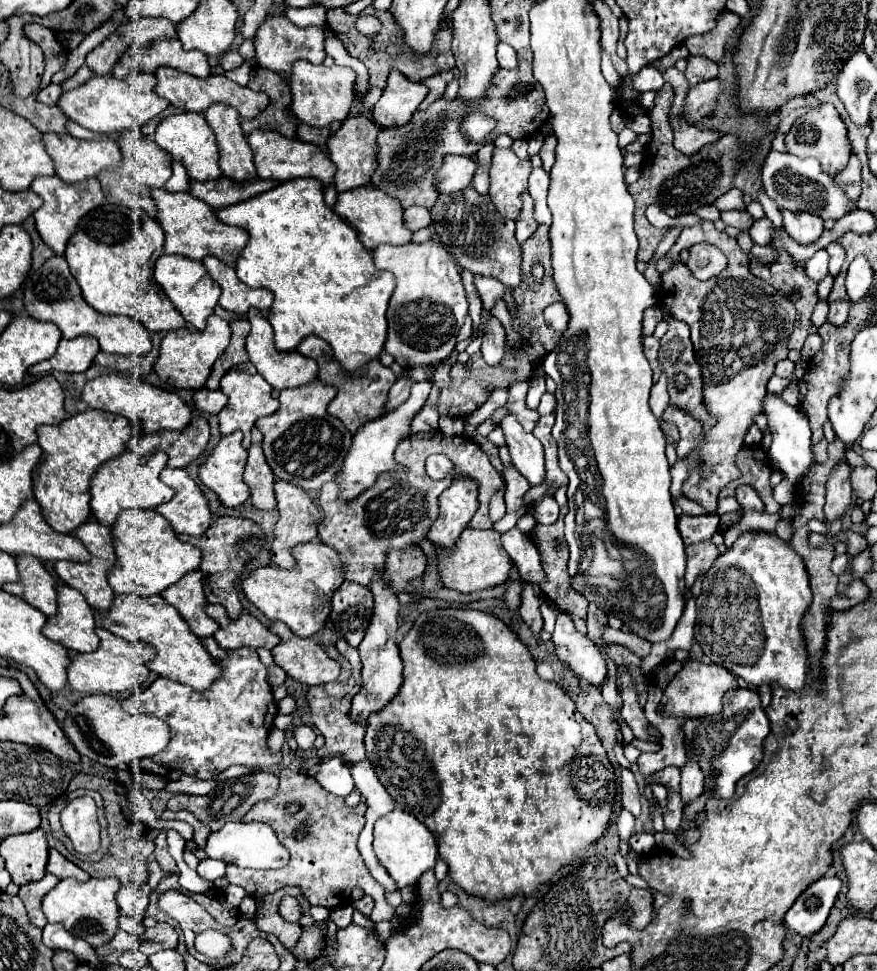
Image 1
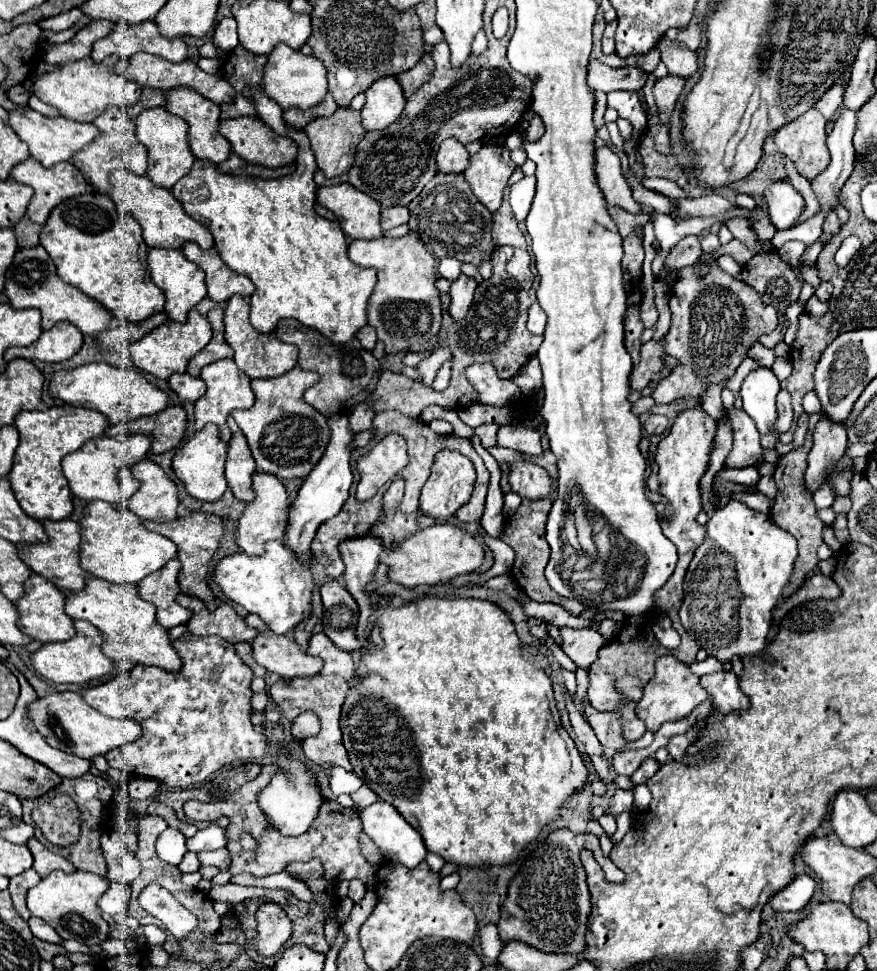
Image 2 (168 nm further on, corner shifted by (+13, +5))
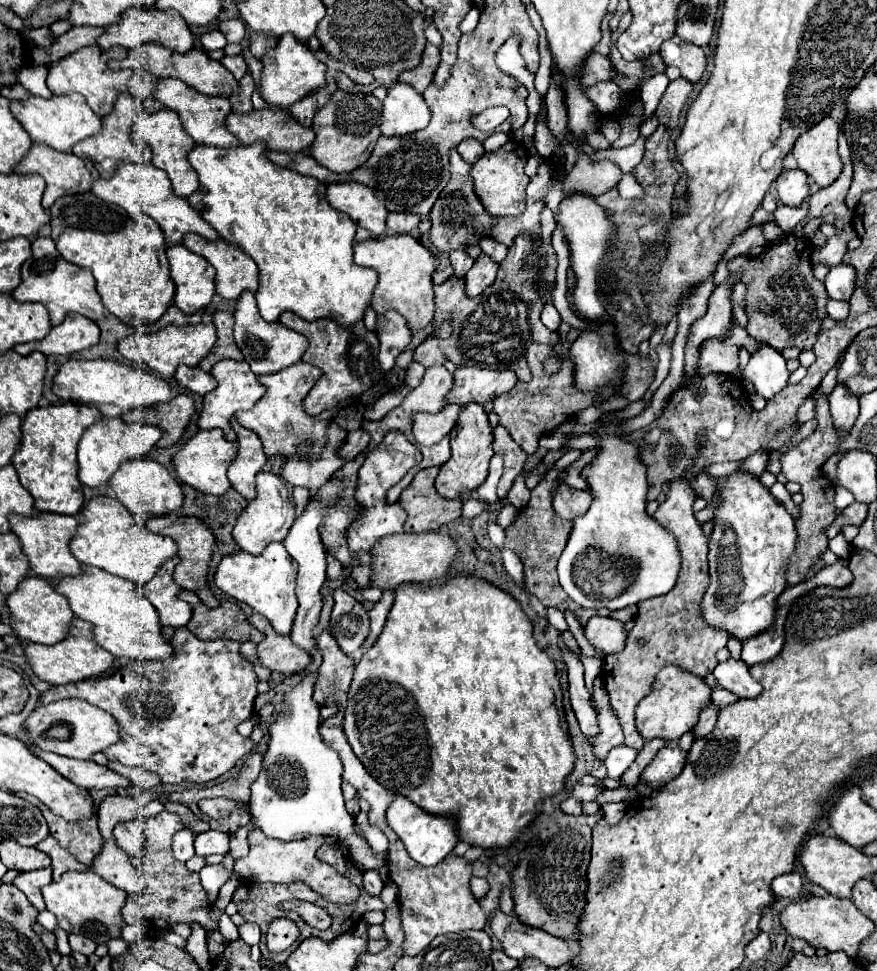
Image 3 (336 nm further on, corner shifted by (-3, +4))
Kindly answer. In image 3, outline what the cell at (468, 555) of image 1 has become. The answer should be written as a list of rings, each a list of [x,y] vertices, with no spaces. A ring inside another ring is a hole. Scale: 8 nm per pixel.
[[[402,533],[402,535],[388,535],[380,539],[372,551],[372,575],[370,575],[370,587],[378,587],[382,591],[394,589],[400,583],[428,583],[434,579],[440,579],[446,575],[448,565],[454,561],[458,549],[456,543],[442,533]]]

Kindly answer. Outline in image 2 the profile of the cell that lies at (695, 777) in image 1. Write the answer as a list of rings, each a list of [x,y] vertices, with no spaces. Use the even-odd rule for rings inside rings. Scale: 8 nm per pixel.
[[[672,736],[670,738],[670,742],[668,742],[668,752],[670,752],[670,758],[672,760],[676,760],[676,762],[680,762],[682,760],[682,756],[686,754],[686,748],[690,746],[690,740],[688,740],[688,736]]]

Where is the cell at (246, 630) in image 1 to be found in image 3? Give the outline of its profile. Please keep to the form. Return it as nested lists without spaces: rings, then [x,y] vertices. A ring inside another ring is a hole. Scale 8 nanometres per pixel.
[[[180,591],[180,599],[192,607],[192,619],[188,629],[198,639],[234,639],[234,641],[262,641],[262,633],[254,629],[240,607],[232,601],[222,601],[216,609],[204,607],[204,603],[192,591]]]

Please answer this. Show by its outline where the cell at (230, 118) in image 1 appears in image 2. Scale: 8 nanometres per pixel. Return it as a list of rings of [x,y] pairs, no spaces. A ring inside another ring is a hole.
[[[174,88],[174,90],[170,90],[170,98],[168,98],[166,108],[172,114],[176,114],[176,116],[180,116],[188,122],[188,126],[190,126],[190,148],[192,148],[196,158],[208,160],[212,164],[220,164],[220,162],[228,160],[228,156],[232,152],[232,146],[228,144],[228,140],[218,130],[220,106],[216,102],[204,98],[202,94],[198,94],[192,88]]]

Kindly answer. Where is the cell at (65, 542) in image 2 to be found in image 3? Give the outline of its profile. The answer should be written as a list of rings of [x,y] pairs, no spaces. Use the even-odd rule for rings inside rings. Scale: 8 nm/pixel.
[[[34,513],[32,517],[12,515],[10,517],[10,531],[18,537],[22,545],[22,553],[26,555],[30,569],[48,581],[60,581],[62,577],[74,577],[80,573],[80,561],[70,553],[68,541],[78,529],[78,519],[70,515],[58,513]]]

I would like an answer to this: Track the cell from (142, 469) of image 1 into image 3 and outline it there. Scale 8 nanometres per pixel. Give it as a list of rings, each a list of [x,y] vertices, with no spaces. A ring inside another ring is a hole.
[[[104,415],[92,423],[78,441],[78,463],[80,463],[80,481],[88,487],[106,485],[108,479],[114,475],[114,471],[120,467],[120,463],[138,459],[140,455],[146,455],[162,437],[160,429],[154,425],[134,425],[124,423],[120,417],[106,417]]]

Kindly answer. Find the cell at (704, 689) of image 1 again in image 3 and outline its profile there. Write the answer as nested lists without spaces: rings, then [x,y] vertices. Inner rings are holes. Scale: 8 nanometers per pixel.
[[[668,665],[652,683],[652,691],[638,703],[636,707],[636,729],[642,733],[646,741],[650,739],[664,739],[664,741],[678,741],[684,733],[696,727],[700,709],[708,703],[712,689],[706,685],[704,679],[682,671],[680,667]]]

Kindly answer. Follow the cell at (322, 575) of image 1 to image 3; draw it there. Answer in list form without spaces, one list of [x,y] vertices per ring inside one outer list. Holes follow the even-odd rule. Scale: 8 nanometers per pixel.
[[[270,543],[264,553],[260,555],[248,555],[244,551],[232,553],[224,557],[214,573],[214,583],[220,591],[234,597],[236,601],[242,601],[252,607],[252,611],[260,613],[270,621],[276,633],[288,635],[292,629],[292,619],[298,609],[296,599],[296,563],[288,555],[282,543]]]

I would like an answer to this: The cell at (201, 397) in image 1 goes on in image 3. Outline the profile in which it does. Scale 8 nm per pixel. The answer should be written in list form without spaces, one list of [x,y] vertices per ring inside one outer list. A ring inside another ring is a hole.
[[[178,365],[174,379],[184,387],[190,389],[192,393],[206,395],[208,391],[216,389],[216,379],[210,373],[204,373],[198,367],[188,367],[188,365]]]

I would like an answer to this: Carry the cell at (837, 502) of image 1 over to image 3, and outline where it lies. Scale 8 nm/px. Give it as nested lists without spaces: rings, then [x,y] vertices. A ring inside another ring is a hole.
[[[836,383],[834,391],[828,395],[830,413],[834,417],[836,431],[848,431],[858,417],[858,397],[846,389],[846,385]]]

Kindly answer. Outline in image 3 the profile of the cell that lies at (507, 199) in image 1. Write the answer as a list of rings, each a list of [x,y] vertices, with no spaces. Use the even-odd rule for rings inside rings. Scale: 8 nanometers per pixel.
[[[508,141],[500,149],[492,153],[484,153],[470,169],[470,177],[474,183],[474,193],[478,195],[480,203],[492,217],[504,215],[520,215],[526,203],[526,185],[528,177],[524,175],[524,165],[528,159],[528,151],[520,141]]]

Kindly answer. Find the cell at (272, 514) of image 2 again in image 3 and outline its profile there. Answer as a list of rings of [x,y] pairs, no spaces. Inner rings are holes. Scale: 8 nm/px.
[[[260,471],[256,475],[256,497],[246,505],[246,509],[242,509],[242,513],[238,513],[232,535],[242,551],[258,555],[264,551],[268,543],[284,541],[292,523],[294,523],[294,503],[288,495],[288,485],[280,475]]]

